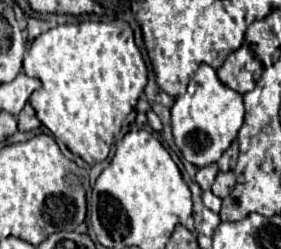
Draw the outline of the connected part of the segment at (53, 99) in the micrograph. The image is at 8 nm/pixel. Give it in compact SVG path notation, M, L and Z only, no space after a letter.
M120 19L84 20L82 23L58 25L38 35L24 57L24 73L38 77L42 87L30 95L38 119L60 139L74 155L80 155L86 163L94 165L108 157L116 133L122 127L126 115L134 109L146 87L146 63L135 43L134 33L126 21Z

